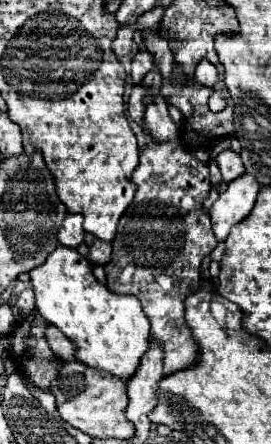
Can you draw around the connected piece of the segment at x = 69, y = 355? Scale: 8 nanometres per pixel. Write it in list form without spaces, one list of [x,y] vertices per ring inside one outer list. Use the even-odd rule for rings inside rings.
[[[50,325],[46,337],[48,337],[50,349],[54,351],[54,355],[58,359],[62,359],[62,361],[76,361],[76,345],[60,329]]]

